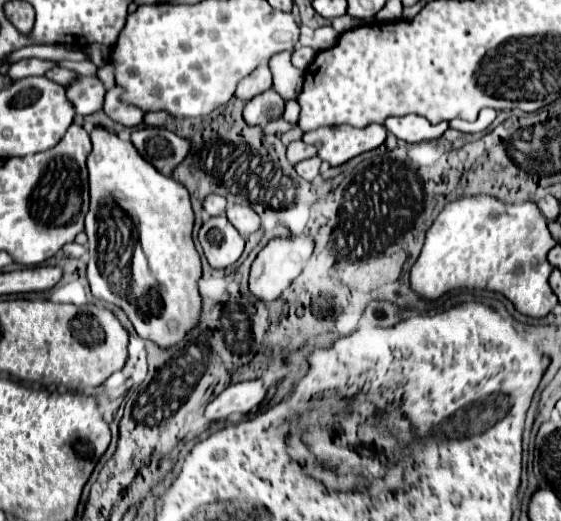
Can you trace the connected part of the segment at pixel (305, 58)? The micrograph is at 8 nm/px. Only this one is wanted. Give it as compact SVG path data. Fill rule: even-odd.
M295 47L291 55L291 63L299 69L307 69L315 59L315 51L311 47Z

